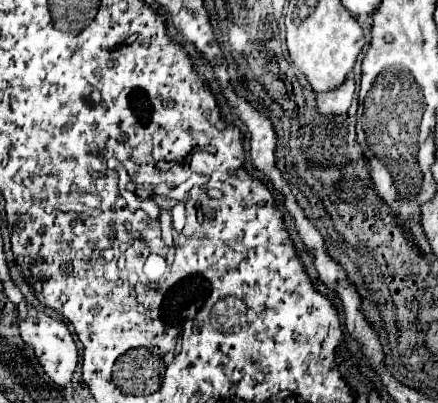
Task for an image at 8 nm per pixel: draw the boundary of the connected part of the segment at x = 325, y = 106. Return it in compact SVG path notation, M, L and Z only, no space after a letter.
M348 77L338 89L316 95L316 109L322 117L346 115L350 109L352 95L354 95L354 81L352 81L352 77Z

